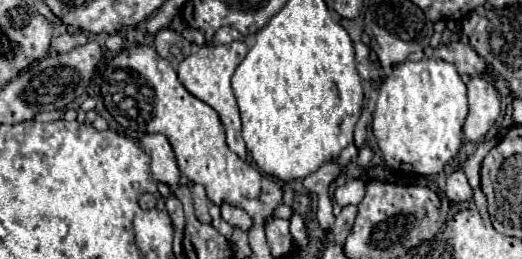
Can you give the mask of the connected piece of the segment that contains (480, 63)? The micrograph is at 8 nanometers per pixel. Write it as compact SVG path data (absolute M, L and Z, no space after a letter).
M454 41L454 43L448 43L448 45L440 45L434 51L434 57L448 61L448 63L454 63L460 75L480 75L482 73L482 75L490 77L488 71L486 71L484 59L480 59L480 55L468 43Z

